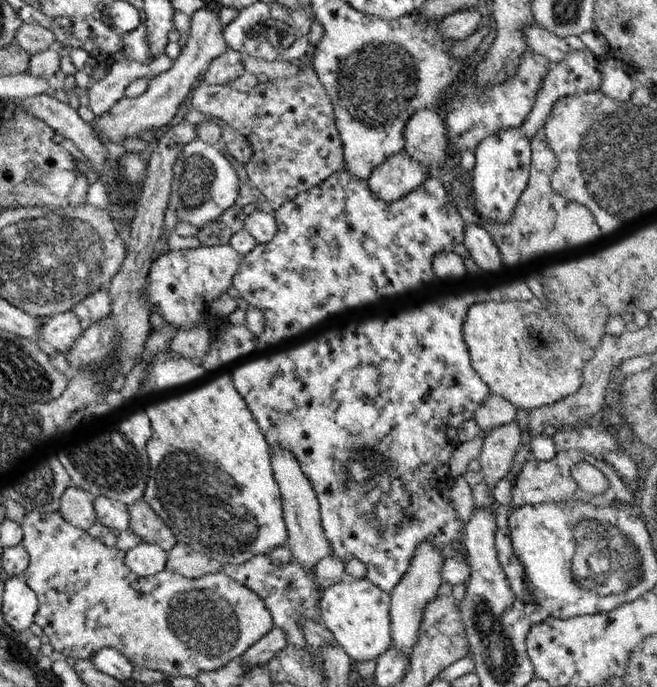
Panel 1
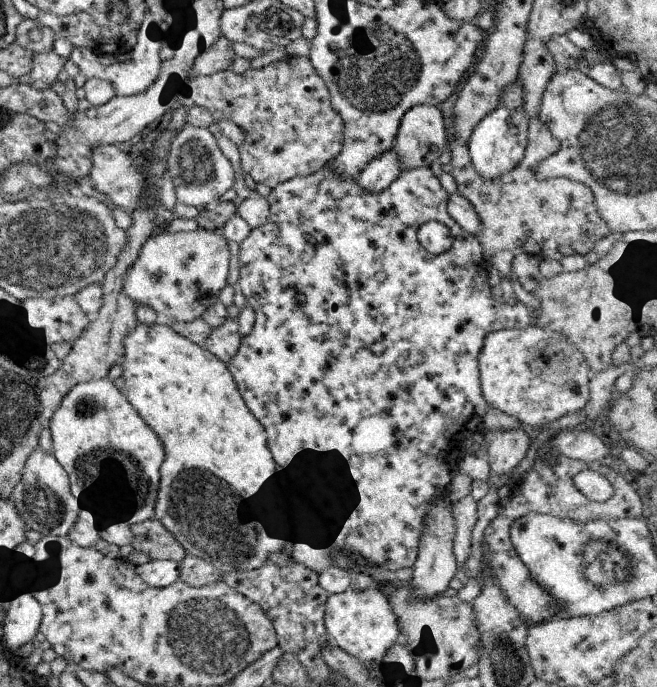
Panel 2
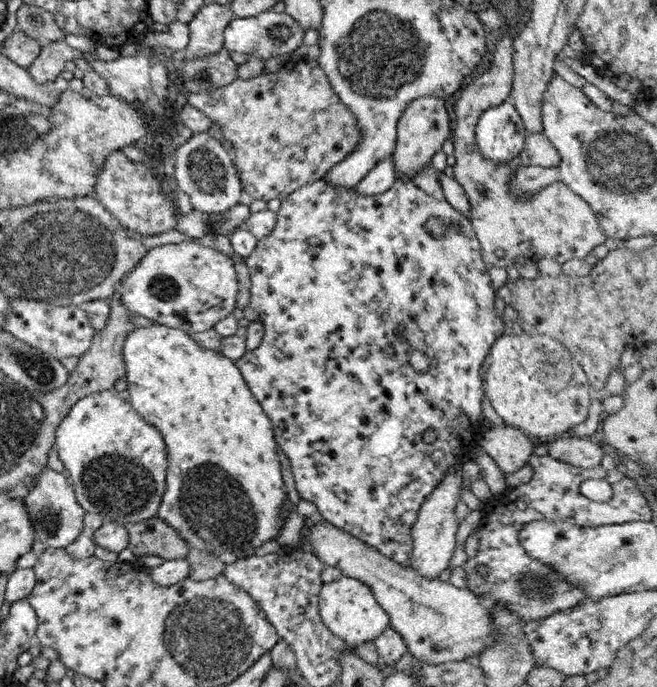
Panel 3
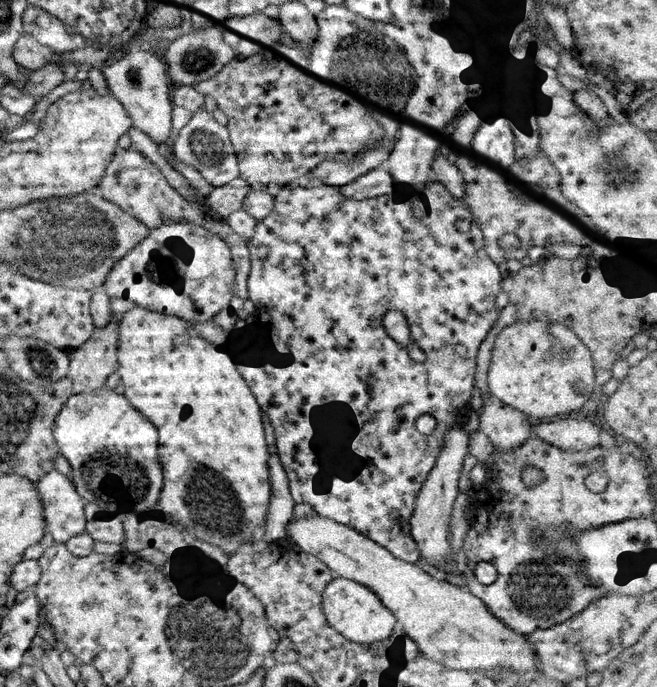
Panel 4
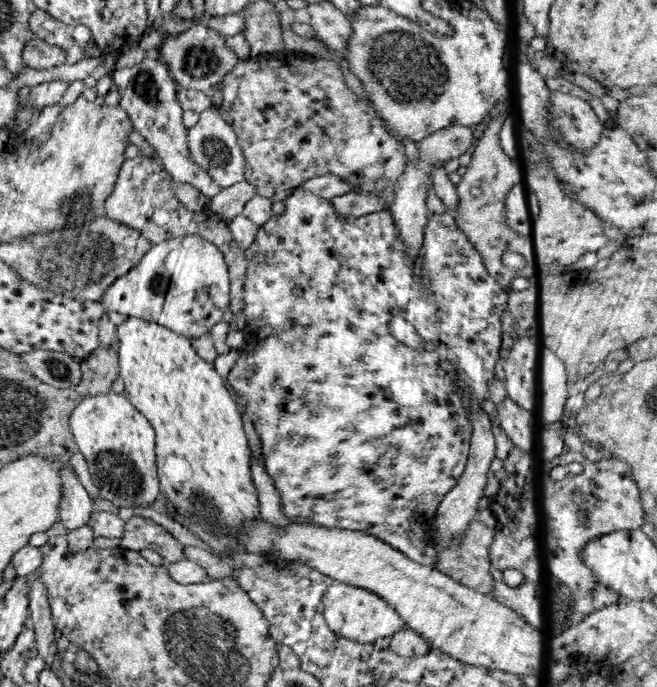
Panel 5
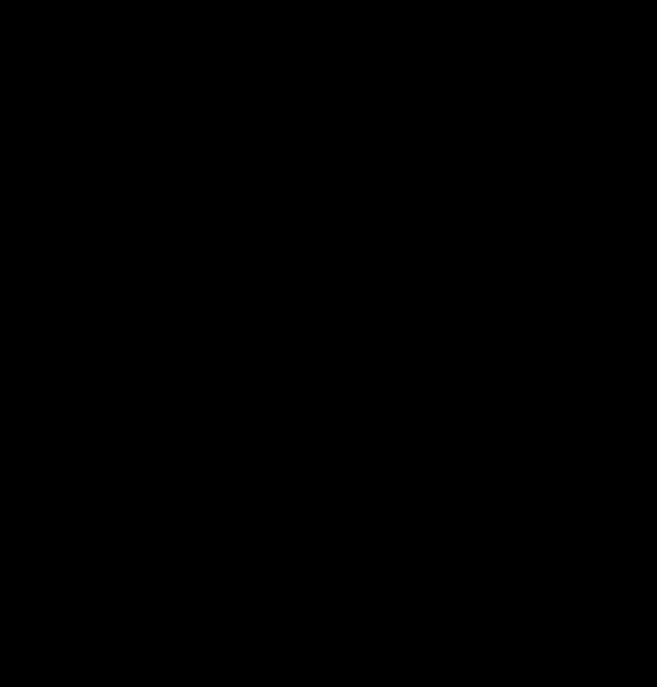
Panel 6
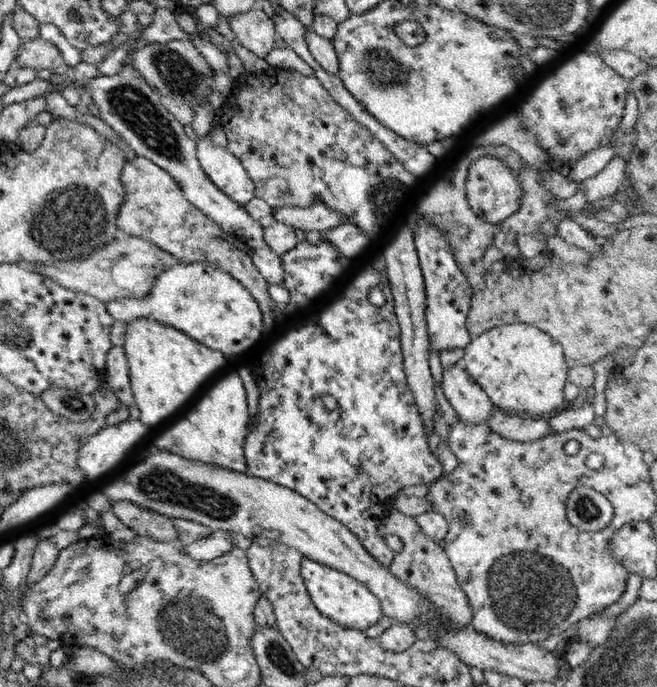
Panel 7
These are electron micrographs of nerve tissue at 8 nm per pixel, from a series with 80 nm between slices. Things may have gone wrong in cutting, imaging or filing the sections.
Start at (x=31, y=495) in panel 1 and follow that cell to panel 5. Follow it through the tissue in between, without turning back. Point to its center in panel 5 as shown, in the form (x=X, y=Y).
(x=75, y=505)

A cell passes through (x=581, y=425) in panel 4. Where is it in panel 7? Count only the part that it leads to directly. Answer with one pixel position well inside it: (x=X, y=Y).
(x=512, y=428)

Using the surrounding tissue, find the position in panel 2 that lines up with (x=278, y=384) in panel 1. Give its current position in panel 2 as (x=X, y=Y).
(x=286, y=403)

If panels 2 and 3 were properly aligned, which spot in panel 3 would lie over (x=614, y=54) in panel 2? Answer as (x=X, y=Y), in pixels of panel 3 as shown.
(x=611, y=72)

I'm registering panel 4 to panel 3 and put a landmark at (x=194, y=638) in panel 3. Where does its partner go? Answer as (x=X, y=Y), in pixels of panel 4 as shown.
(x=196, y=635)

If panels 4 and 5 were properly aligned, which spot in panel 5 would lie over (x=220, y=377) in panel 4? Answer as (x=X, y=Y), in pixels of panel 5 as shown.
(x=208, y=391)

